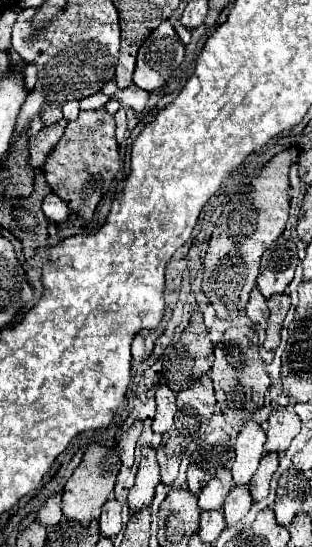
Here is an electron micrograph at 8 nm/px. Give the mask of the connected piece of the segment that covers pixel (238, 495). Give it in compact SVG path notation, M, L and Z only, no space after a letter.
M234 485L222 505L224 517L228 525L236 525L242 521L242 517L250 511L252 507L252 495L248 485Z

